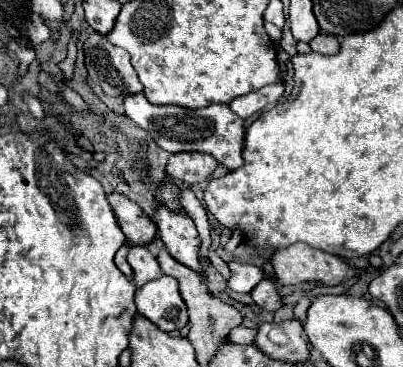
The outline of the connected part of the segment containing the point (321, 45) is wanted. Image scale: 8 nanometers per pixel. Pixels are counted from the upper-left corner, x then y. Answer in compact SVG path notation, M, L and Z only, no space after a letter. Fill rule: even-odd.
M319 33L315 39L309 41L309 45L311 45L311 49L315 53L321 53L321 55L335 55L335 53L339 53L337 37L331 37L327 33Z

